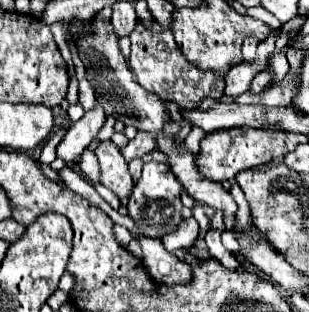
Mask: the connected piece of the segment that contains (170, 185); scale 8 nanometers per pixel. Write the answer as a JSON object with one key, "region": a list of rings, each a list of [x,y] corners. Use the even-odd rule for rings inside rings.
{"region":[[[147,162],[143,166],[143,176],[135,184],[131,198],[129,198],[129,204],[127,204],[129,216],[135,220],[137,230],[149,238],[161,238],[167,232],[173,232],[181,222],[181,208],[183,208],[183,204],[179,200],[181,190],[183,188],[181,188],[179,180],[173,176],[169,164]]]}

